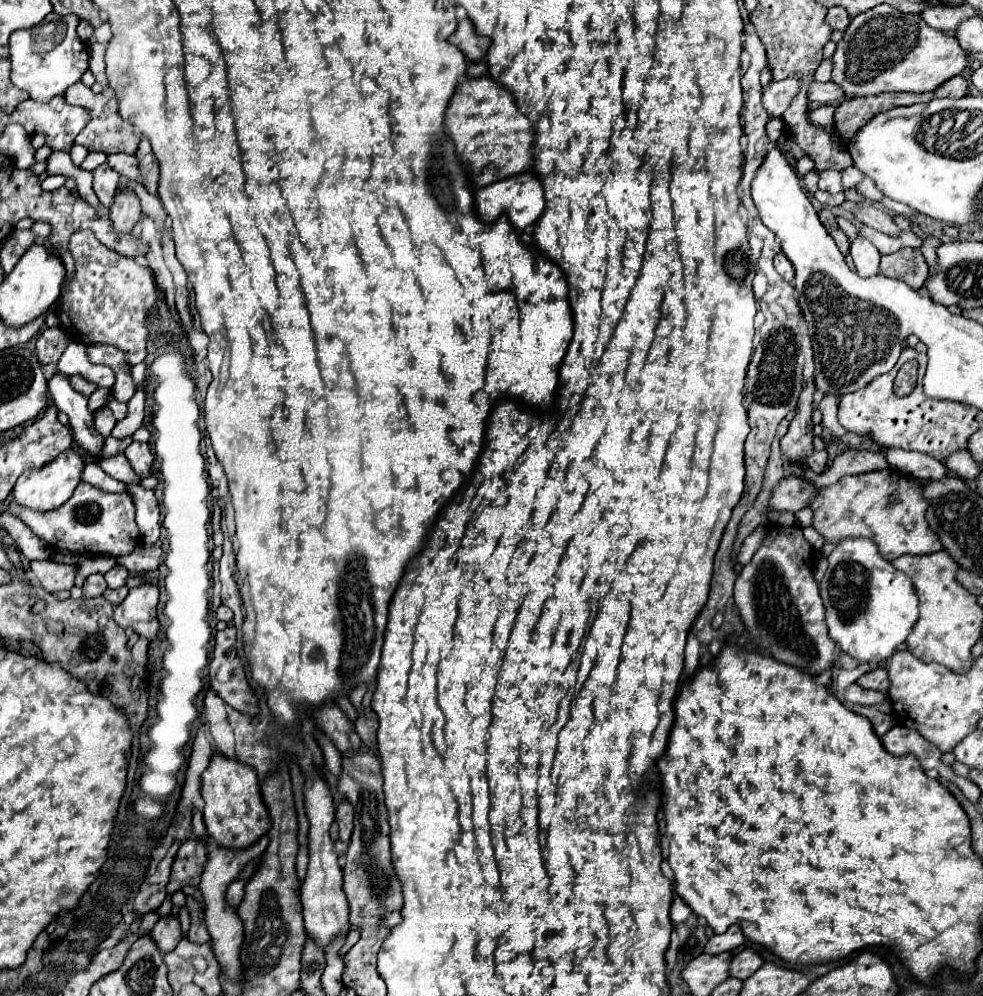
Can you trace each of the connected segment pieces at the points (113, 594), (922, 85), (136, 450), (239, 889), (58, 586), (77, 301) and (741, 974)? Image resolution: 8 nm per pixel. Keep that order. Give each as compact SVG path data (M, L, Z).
M121 587L121 589L107 589L107 591L103 593L103 597L105 597L107 601L111 601L113 605L119 605L119 603L127 597L127 593L129 593L127 587Z
M877 5L851 21L843 39L837 43L837 51L831 61L833 61L833 81L841 85L845 97L877 95L885 91L925 93L937 89L943 81L951 79L953 75L959 75L967 65L967 53L961 49L955 35L929 27L921 15L903 13L889 5Z
M133 441L127 449L125 449L125 457L129 459L131 467L135 469L135 473L145 479L151 475L151 465L153 465L153 453L151 447L147 443L139 443Z
M237 879L237 881L233 881L233 885L229 885L229 889L227 889L227 901L229 901L229 905L233 905L233 907L239 905L239 901L243 897L243 887L245 887L243 879Z
M33 561L31 571L39 579L41 587L49 593L65 591L75 585L77 567L73 567L73 565L63 565L63 563L55 563L55 561Z
M89 229L71 237L71 253L75 257L77 275L71 287L63 293L59 327L65 329L73 341L81 341L83 345L113 345L125 353L131 365L141 363L145 359L147 317L157 317L151 271L137 265L133 257L119 255L101 245Z
M745 949L737 953L731 961L731 975L739 979L751 977L763 965L763 957L755 949Z

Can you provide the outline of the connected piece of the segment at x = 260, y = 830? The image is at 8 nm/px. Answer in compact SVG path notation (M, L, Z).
M215 753L201 775L201 795L205 799L203 821L209 837L217 845L243 849L245 845L253 845L257 837L271 829L271 819L259 791L257 773L251 765L241 763L239 759L229 759L223 753Z

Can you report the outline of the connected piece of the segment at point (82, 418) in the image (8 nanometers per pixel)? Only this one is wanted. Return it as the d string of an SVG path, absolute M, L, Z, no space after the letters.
M57 371L49 379L49 393L53 399L53 405L59 411L65 411L69 415L69 425L73 429L75 441L89 451L95 457L101 457L103 437L93 429L93 415L87 407L87 397L73 389L69 375Z

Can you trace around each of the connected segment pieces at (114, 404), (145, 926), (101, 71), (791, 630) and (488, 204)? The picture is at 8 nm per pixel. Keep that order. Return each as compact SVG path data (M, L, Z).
M109 393L109 408L117 421L121 421L127 416L127 404L117 401L115 397L113 397L113 393Z
M151 911L151 913L147 913L147 915L143 915L141 917L141 927L139 927L139 935L147 935L151 929L153 929L153 925L155 925L155 921L160 919L160 916L157 915L157 911Z
M95 43L89 51L89 69L93 71L97 83L107 83L107 75L105 75L105 45Z
M771 525L767 529L767 533L769 535L765 537L761 549L743 567L743 571L739 573L739 577L735 581L737 609L741 613L741 619L747 627L747 631L759 641L761 649L771 651L771 655L777 661L795 665L811 675L819 675L823 669L829 669L835 661L835 655L833 655L835 641L829 639L829 635L827 635L825 607L819 597L819 587L813 579L813 547L803 537L803 531L799 525L791 525L791 527Z
M525 171L525 173L513 175L503 181L493 183L493 185L477 189L475 191L475 207L483 221L493 221L499 213L507 213L507 217L515 229L525 229L527 225L533 225L545 211L543 185L533 171Z

